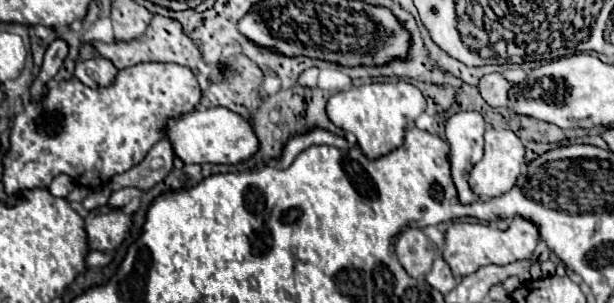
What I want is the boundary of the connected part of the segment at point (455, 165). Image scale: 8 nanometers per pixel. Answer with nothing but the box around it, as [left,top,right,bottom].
[447,111,485,203]

